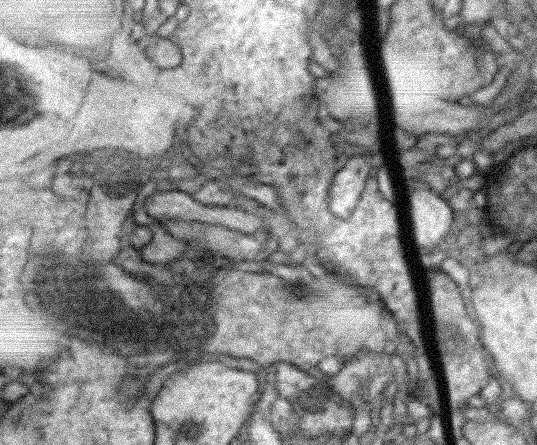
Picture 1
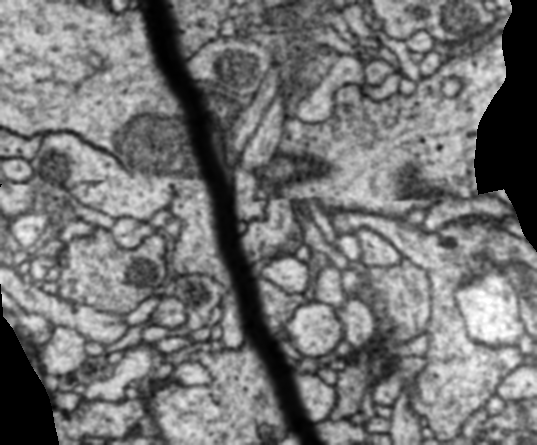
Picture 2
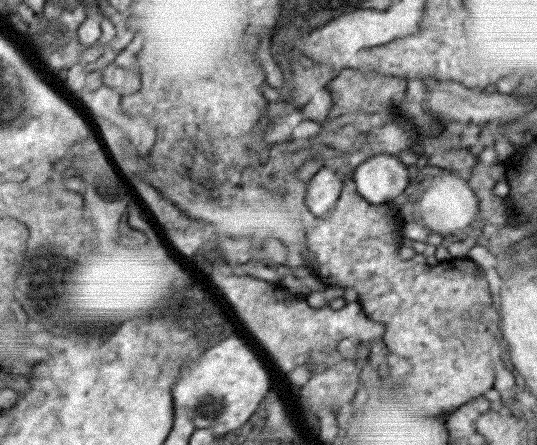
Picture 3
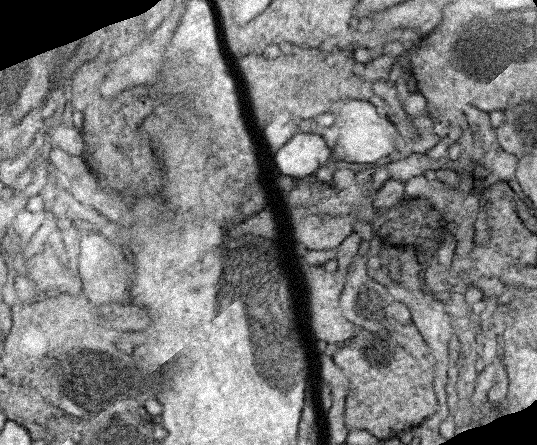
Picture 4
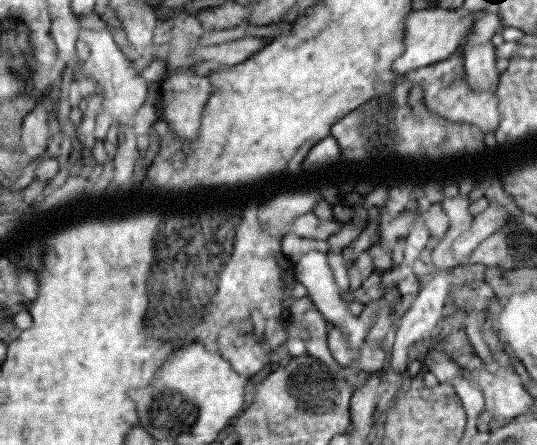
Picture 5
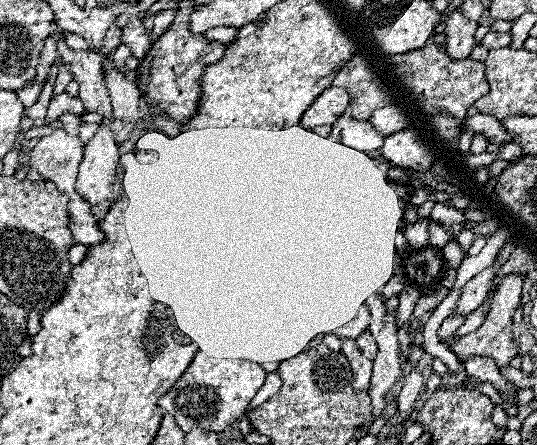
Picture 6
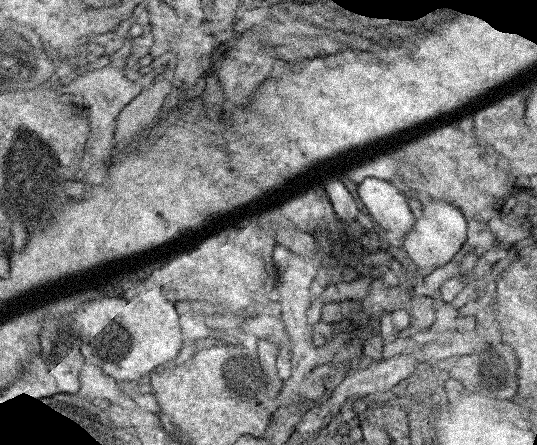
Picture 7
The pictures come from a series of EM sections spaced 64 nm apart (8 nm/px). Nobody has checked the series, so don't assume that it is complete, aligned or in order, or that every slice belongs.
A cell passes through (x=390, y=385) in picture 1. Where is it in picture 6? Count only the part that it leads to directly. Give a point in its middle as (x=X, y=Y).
(x=369, y=349)

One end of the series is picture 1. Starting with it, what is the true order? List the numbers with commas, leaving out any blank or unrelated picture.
1, 3, 2, 4, 6, 7, 5

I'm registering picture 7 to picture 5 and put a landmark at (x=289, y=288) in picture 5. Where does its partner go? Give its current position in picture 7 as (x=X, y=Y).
(x=264, y=288)

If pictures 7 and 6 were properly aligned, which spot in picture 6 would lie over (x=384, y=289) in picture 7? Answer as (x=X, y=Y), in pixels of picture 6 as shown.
(x=437, y=222)

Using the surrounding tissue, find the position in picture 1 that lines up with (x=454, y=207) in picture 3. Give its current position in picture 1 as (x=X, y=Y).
(x=426, y=219)

